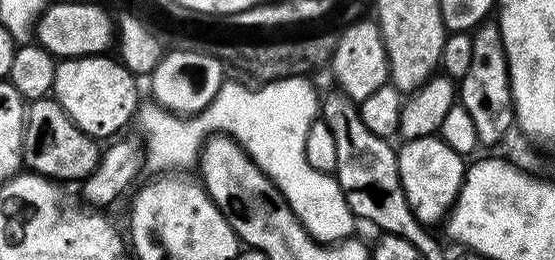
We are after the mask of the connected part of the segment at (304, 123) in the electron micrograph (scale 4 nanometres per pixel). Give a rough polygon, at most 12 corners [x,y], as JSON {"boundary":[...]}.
{"boundary":[[310,76],[242,89],[227,83],[209,113],[275,179],[315,235],[350,218],[330,176],[305,159],[321,113]]}

